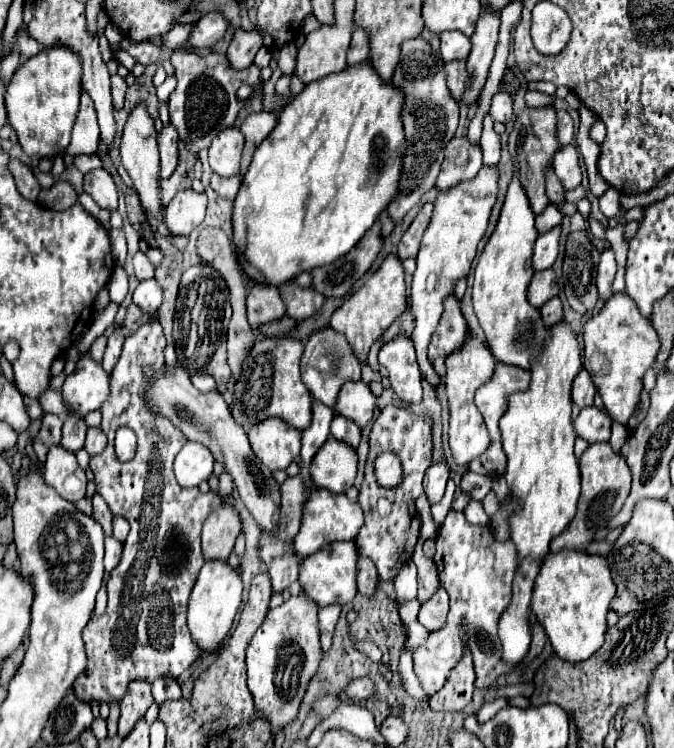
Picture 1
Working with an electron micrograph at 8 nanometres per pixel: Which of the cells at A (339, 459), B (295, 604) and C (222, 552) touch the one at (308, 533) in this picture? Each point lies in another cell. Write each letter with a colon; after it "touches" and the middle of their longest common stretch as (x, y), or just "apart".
A: touches (330, 492)
B: apart
C: apart

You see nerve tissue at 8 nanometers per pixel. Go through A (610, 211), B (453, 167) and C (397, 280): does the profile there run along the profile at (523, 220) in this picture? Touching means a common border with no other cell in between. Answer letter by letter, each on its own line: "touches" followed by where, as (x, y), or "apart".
A: apart
B: apart
C: apart

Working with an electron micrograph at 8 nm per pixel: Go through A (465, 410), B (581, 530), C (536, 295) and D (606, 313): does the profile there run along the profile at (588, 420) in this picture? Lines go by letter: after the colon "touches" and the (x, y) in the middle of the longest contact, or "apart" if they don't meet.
A: apart
B: touches (599, 441)
C: apart
D: touches (609, 415)

